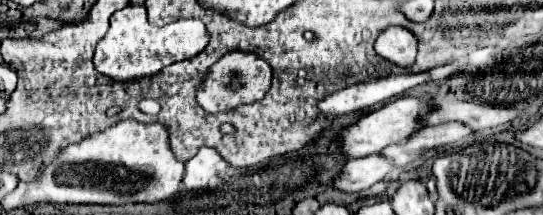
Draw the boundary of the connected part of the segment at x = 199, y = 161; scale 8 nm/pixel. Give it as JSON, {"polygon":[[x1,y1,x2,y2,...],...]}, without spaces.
{"polygon":[[202,147,190,161,186,161,186,171,184,171,184,187,186,189,206,189,216,177,216,163,220,163,222,157,210,149]]}

